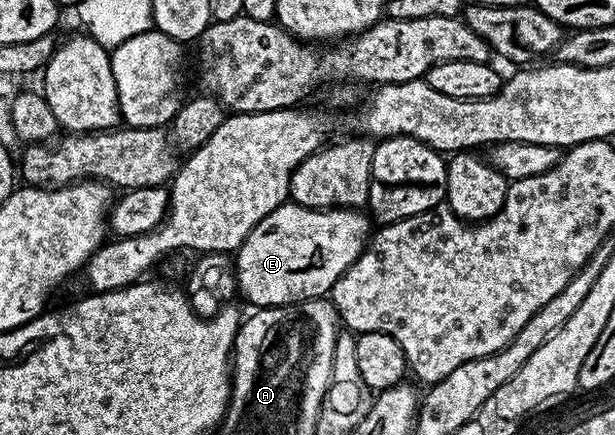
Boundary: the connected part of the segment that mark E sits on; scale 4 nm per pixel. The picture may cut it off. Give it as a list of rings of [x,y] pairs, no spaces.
[[[291,201],[274,209],[246,237],[240,250],[235,252],[236,286],[239,294],[244,294],[253,304],[253,308],[284,307],[288,303],[301,303],[307,299],[327,296],[332,286],[339,281],[342,273],[354,265],[354,261],[363,253],[369,238],[370,219],[360,209],[317,209],[303,207]]]

